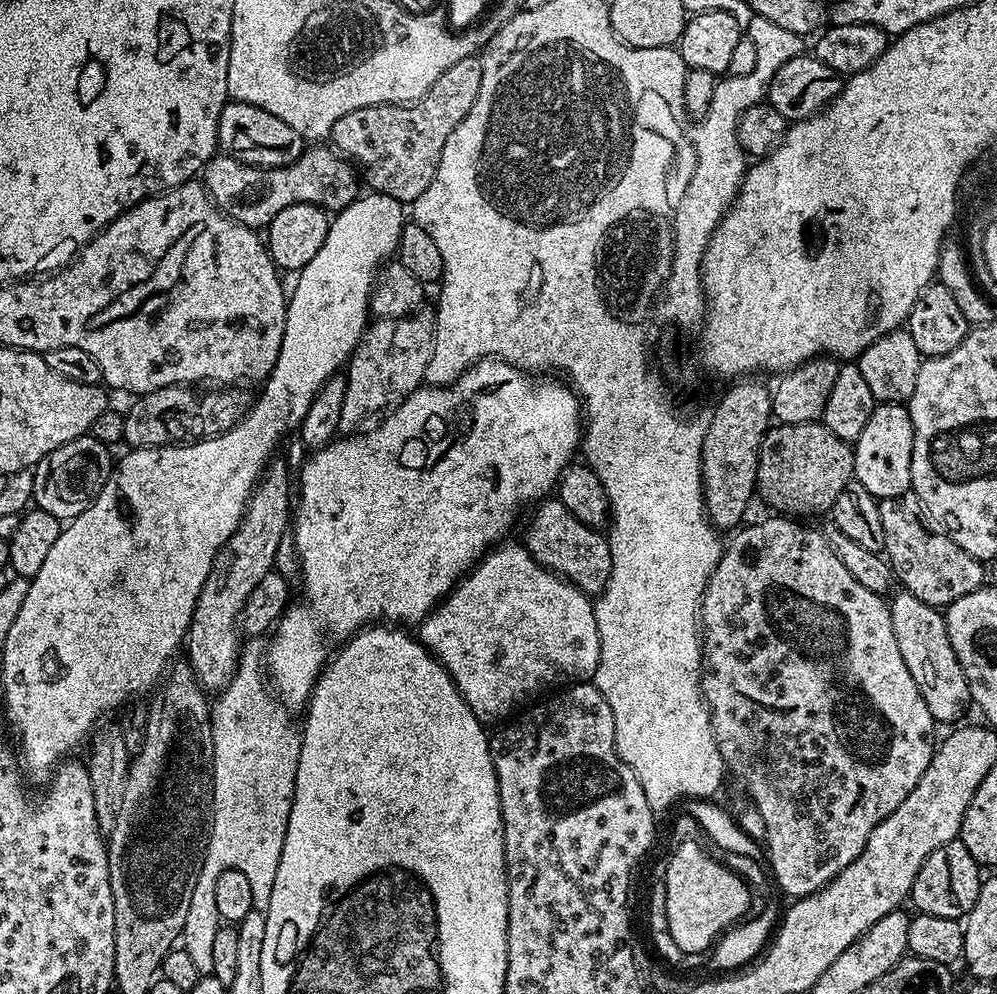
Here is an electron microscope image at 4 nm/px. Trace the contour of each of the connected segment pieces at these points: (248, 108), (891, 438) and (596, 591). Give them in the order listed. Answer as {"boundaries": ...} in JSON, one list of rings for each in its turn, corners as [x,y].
{"boundaries":[[[[232,100],[225,104],[218,122],[216,139],[225,153],[239,158],[244,164],[254,164],[261,168],[283,168],[297,159],[302,151],[298,133],[286,126],[282,118],[274,118],[274,114],[242,100]]],[[[880,402],[877,403],[876,409],[870,414],[870,422],[866,422],[866,430],[862,430],[862,434],[858,439],[854,441],[854,455],[856,457],[856,467],[854,469],[854,479],[862,486],[866,486],[866,490],[873,498],[879,498],[880,500],[889,500],[895,496],[902,495],[903,492],[909,491],[912,487],[912,447],[914,446],[914,426],[912,425],[912,419],[908,413],[907,407],[900,402]]],[[[548,498],[539,505],[536,512],[537,520],[532,524],[532,533],[528,536],[526,547],[532,556],[545,568],[568,581],[573,587],[580,589],[585,596],[596,598],[608,587],[612,576],[612,550],[607,539],[600,537],[601,533],[595,528],[588,528],[583,522],[573,516],[572,511],[559,498]]]]}

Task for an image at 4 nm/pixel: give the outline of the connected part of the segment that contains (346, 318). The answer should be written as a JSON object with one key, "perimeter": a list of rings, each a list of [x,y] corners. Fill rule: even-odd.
{"perimeter":[[[372,190],[369,196],[363,196],[361,195],[335,213],[334,219],[329,223],[326,242],[322,246],[322,250],[318,250],[318,254],[314,254],[314,258],[310,258],[310,262],[305,268],[299,269],[297,276],[300,277],[296,280],[296,289],[293,292],[291,289],[286,300],[284,341],[276,359],[276,366],[263,383],[264,394],[261,396],[260,402],[249,412],[248,418],[244,418],[237,426],[230,428],[228,431],[223,431],[221,434],[212,434],[207,438],[197,439],[195,442],[188,442],[183,446],[153,446],[151,448],[132,448],[128,450],[128,453],[121,460],[119,457],[118,463],[115,465],[114,483],[109,482],[100,491],[95,502],[81,516],[74,517],[67,527],[61,531],[58,542],[54,542],[50,554],[46,554],[46,562],[42,562],[42,570],[38,570],[38,574],[31,577],[28,593],[22,602],[22,610],[18,610],[18,618],[14,618],[14,626],[10,626],[10,634],[6,634],[6,642],[2,646],[2,652],[4,652],[5,724],[3,724],[3,727],[8,734],[6,750],[8,756],[12,756],[12,764],[16,764],[16,772],[20,772],[20,780],[24,780],[24,788],[32,788],[32,792],[40,792],[40,788],[48,788],[48,784],[52,784],[52,776],[56,776],[56,772],[60,772],[60,768],[64,768],[64,764],[80,764],[80,768],[84,768],[84,776],[92,776],[90,759],[94,750],[92,737],[101,730],[107,729],[104,727],[107,726],[108,720],[104,715],[107,714],[108,708],[113,707],[113,730],[111,729],[113,733],[122,731],[128,724],[128,708],[124,705],[128,698],[124,693],[119,692],[116,687],[144,688],[147,684],[153,683],[152,685],[155,685],[157,683],[162,671],[169,663],[168,658],[172,651],[175,650],[179,642],[181,645],[187,629],[192,625],[192,615],[196,609],[202,586],[210,574],[216,556],[227,545],[234,530],[239,526],[241,517],[244,516],[244,507],[248,504],[248,498],[258,482],[258,477],[261,475],[266,461],[269,459],[268,452],[271,450],[272,444],[278,434],[286,431],[287,428],[299,429],[300,423],[306,418],[306,414],[310,410],[310,402],[316,396],[321,385],[339,369],[336,367],[343,360],[345,363],[345,360],[355,352],[356,345],[360,343],[360,337],[363,336],[364,329],[370,320],[370,291],[374,282],[374,273],[381,261],[386,258],[383,258],[383,256],[390,252],[395,253],[399,249],[400,235],[406,223],[405,205],[390,194]],[[115,484],[117,490],[124,495],[125,502],[132,507],[133,514],[136,515],[136,521],[133,522],[132,528],[120,517],[120,508],[116,505]]]}

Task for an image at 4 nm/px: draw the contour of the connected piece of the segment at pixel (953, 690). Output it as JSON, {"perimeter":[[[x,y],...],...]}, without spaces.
{"perimeter":[[[903,590],[897,591],[891,597],[890,607],[894,638],[898,638],[902,662],[906,662],[910,678],[914,678],[922,694],[922,702],[926,702],[926,710],[930,710],[932,719],[936,722],[958,719],[970,703],[968,679],[954,654],[954,646],[950,646],[943,615],[933,605],[922,602],[914,598],[914,594]]]}

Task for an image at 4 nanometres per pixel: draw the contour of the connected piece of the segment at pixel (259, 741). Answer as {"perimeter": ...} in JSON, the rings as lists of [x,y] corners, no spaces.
{"perimeter":[[[252,638],[248,640],[249,644],[243,645],[242,651],[238,656],[236,671],[232,674],[232,679],[224,685],[220,696],[211,705],[212,709],[212,737],[214,738],[214,762],[212,763],[212,807],[210,809],[210,831],[206,836],[206,847],[204,855],[198,865],[197,883],[194,885],[192,898],[190,899],[189,909],[186,914],[186,922],[180,935],[182,948],[190,956],[190,960],[200,976],[210,976],[214,970],[214,938],[217,937],[222,921],[218,914],[218,906],[215,905],[214,893],[215,883],[218,874],[222,874],[226,870],[238,870],[242,874],[246,874],[246,879],[250,882],[250,890],[253,891],[254,902],[252,907],[257,912],[267,913],[270,906],[271,891],[274,888],[274,874],[278,874],[278,862],[282,858],[282,846],[286,842],[286,830],[288,829],[288,819],[290,818],[290,810],[292,809],[292,799],[294,798],[294,790],[296,789],[296,771],[300,765],[300,746],[294,739],[288,737],[288,720],[284,717],[284,712],[280,708],[272,709],[264,705],[264,680],[260,677],[260,664],[262,668],[262,657],[266,652],[266,644],[263,639]]]}

